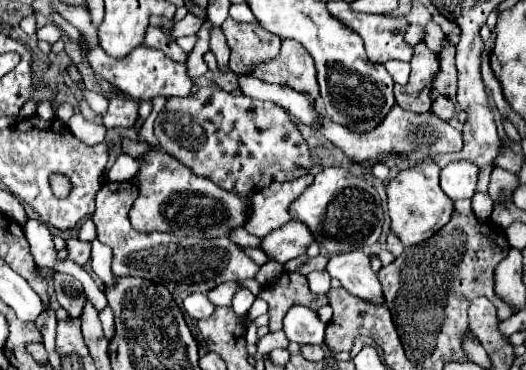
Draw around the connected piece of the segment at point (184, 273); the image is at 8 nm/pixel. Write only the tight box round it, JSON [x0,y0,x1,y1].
[93,182,259,292]

